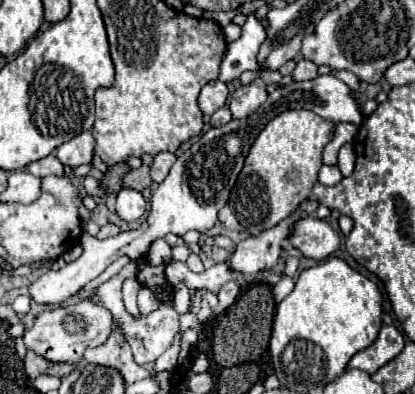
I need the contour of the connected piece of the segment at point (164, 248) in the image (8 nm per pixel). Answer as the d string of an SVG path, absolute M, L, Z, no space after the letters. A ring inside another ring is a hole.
M156 240L156 244L150 246L146 260L148 260L152 266L164 266L166 262L172 260L172 248L170 248L164 240Z

